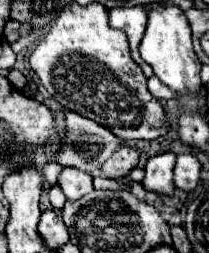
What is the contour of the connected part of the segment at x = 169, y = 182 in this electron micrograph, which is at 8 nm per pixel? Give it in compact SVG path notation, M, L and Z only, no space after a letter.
M161 153L151 157L145 165L145 177L141 181L143 189L173 197L175 191L173 167L175 167L175 153Z

